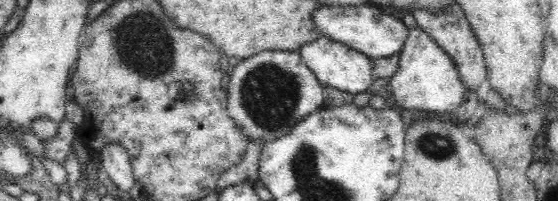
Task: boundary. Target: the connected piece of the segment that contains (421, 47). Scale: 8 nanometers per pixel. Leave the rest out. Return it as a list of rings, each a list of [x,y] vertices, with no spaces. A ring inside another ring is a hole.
[[[418,26],[409,29],[400,51],[398,69],[386,83],[390,86],[392,99],[399,111],[403,109],[427,111],[448,118],[456,107],[462,105],[462,96],[465,91],[450,55],[446,54],[446,51],[442,50],[442,47],[438,46],[438,43]]]

